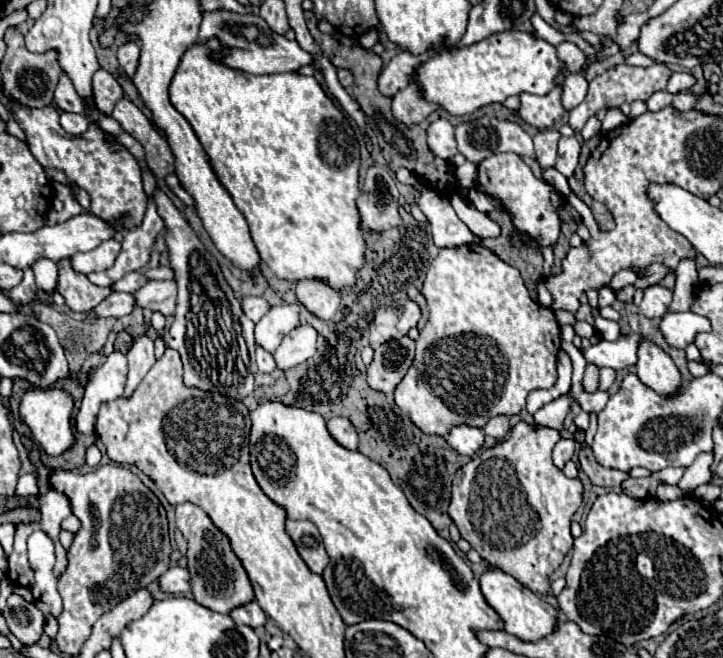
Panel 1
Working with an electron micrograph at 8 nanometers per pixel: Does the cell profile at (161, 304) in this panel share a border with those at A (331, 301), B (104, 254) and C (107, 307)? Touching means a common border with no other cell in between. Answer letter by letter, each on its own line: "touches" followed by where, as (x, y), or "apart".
A: apart
B: apart
C: touches (134, 299)

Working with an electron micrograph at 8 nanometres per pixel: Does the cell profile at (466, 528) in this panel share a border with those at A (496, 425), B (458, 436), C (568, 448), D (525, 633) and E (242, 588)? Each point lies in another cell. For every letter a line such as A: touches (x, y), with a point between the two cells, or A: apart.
A: touches (505, 436)
B: touches (477, 455)
C: touches (552, 457)
D: touches (517, 580)
E: apart

